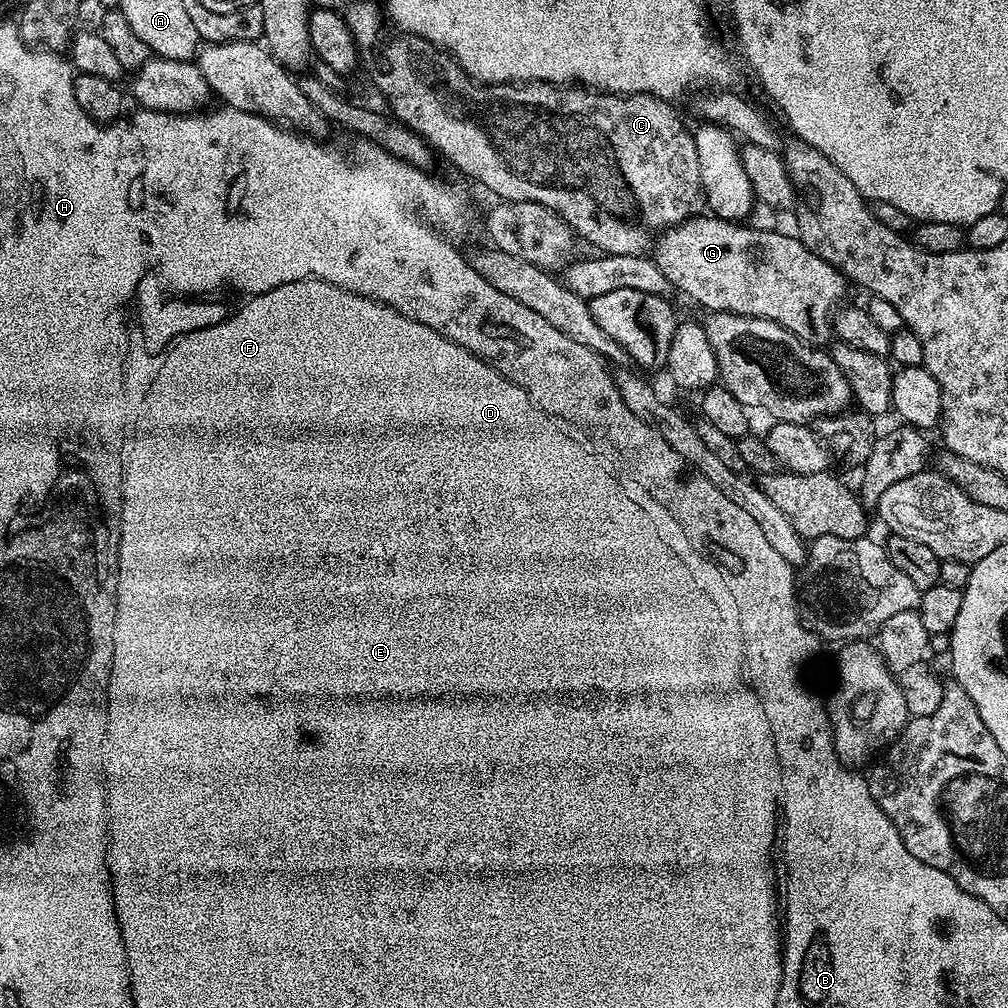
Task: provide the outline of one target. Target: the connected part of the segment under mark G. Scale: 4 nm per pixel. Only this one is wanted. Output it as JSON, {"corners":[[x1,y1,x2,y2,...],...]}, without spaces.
{"corners":[[701,214,693,216,691,220,683,220,683,222,677,224,676,227,669,228,659,233,658,239,654,245,654,259,658,269,666,276,671,287,675,289,676,292,678,290,682,295,689,296,694,303,701,304,704,310,708,312,729,312,730,314,749,316,750,318,766,318,767,320,772,320,778,326,790,330,790,334,794,334,799,340,804,341,806,344,813,346,827,345,834,336,832,328,834,309,843,301,840,299,844,296,844,284,846,285,846,278,844,275,834,266,830,266,830,262,818,258,818,254,811,252,795,235,787,236,784,232,763,232,760,228,744,227,748,226,740,222,721,220,720,217,715,214]]}

